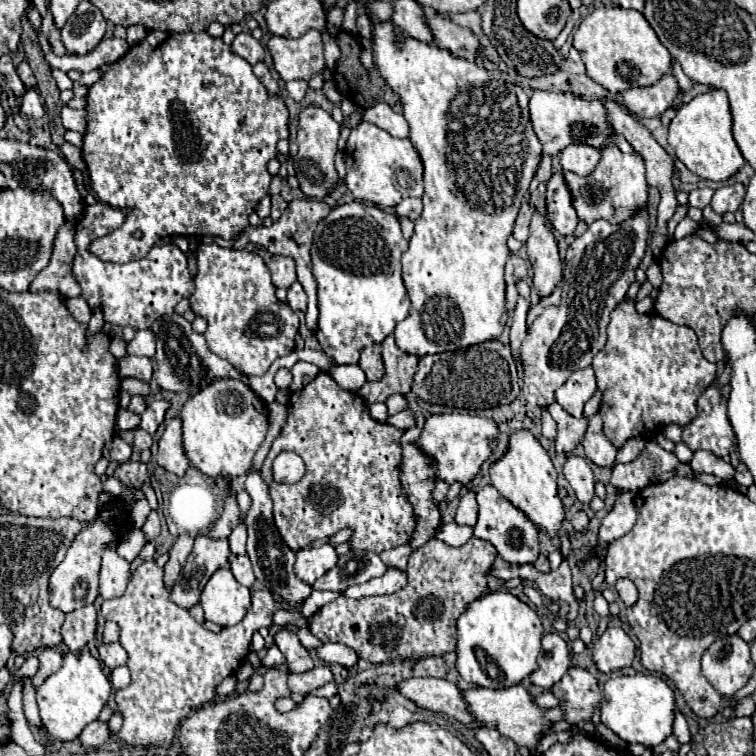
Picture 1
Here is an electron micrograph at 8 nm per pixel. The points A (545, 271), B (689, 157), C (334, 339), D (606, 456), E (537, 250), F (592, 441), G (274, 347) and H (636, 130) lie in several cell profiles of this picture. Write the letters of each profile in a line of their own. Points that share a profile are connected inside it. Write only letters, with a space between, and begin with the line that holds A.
A E
B
C
D F
G
H

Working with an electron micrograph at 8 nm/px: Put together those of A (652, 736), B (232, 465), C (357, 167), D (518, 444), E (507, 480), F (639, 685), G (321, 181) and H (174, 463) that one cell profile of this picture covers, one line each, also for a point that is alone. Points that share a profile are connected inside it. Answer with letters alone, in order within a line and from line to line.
A F
B
C
D E
G
H

